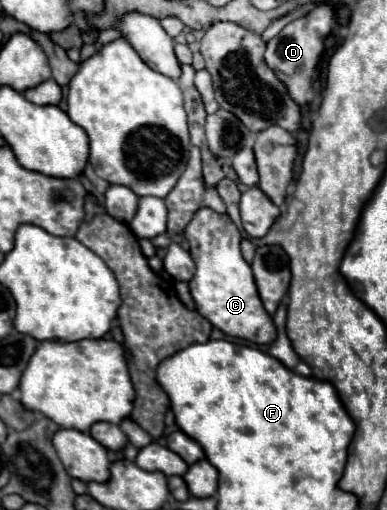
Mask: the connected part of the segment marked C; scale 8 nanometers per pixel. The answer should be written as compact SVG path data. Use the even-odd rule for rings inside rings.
M198 209L182 231L182 237L188 241L190 255L196 263L196 273L190 281L196 311L230 337L240 337L258 345L272 343L276 339L276 325L264 311L252 269L240 253L240 231L230 215L220 215L212 209Z

